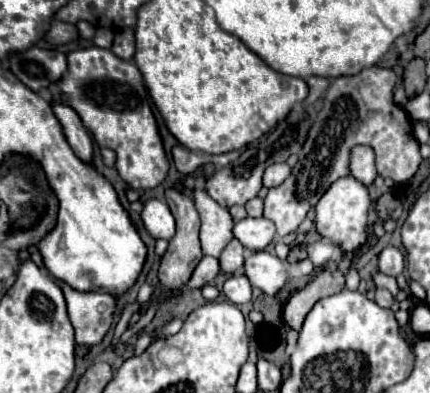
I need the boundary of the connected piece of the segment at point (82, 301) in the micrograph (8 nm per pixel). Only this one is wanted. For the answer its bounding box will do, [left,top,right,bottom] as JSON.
[57,279,117,347]

